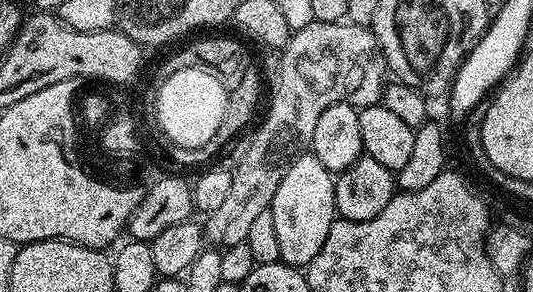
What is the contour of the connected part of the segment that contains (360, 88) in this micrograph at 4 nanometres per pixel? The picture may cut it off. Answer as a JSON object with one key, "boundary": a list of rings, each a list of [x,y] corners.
{"boundary":[[[349,21],[309,22],[304,28],[293,31],[290,42],[281,47],[282,59],[278,62],[278,75],[274,78],[274,91],[269,91],[270,107],[266,110],[266,119],[257,123],[258,131],[244,146],[244,160],[233,167],[234,179],[227,198],[220,203],[205,219],[204,238],[211,247],[222,248],[232,244],[245,242],[248,231],[252,228],[256,216],[269,210],[276,196],[276,188],[280,188],[280,180],[288,172],[290,163],[296,155],[307,153],[312,132],[316,132],[316,120],[320,120],[324,108],[332,108],[332,104],[347,102],[348,105],[361,108],[377,106],[383,101],[383,87],[388,82],[386,57],[378,46],[378,38],[370,26],[356,26]]]}

